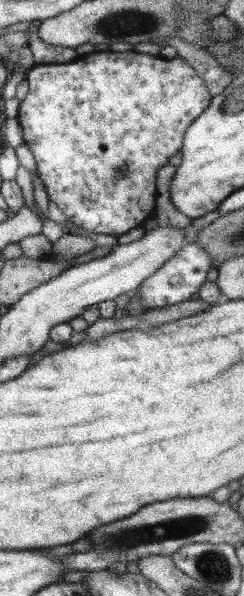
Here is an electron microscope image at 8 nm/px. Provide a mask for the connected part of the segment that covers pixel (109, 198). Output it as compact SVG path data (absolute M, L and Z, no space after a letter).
M98 48L93 53L76 58L66 64L35 64L27 71L26 80L30 84L30 91L20 103L17 120L23 131L23 139L28 149L32 151L37 163L37 173L41 178L49 198L65 216L68 216L81 229L95 234L108 234L119 237L133 228L143 226L143 223L155 216L156 211L156 174L163 166L169 164L171 156L177 155L184 145L184 134L204 110L208 109L211 99L209 88L196 69L184 58L178 56L167 59L140 53L133 49L124 52L114 52L108 48Z

